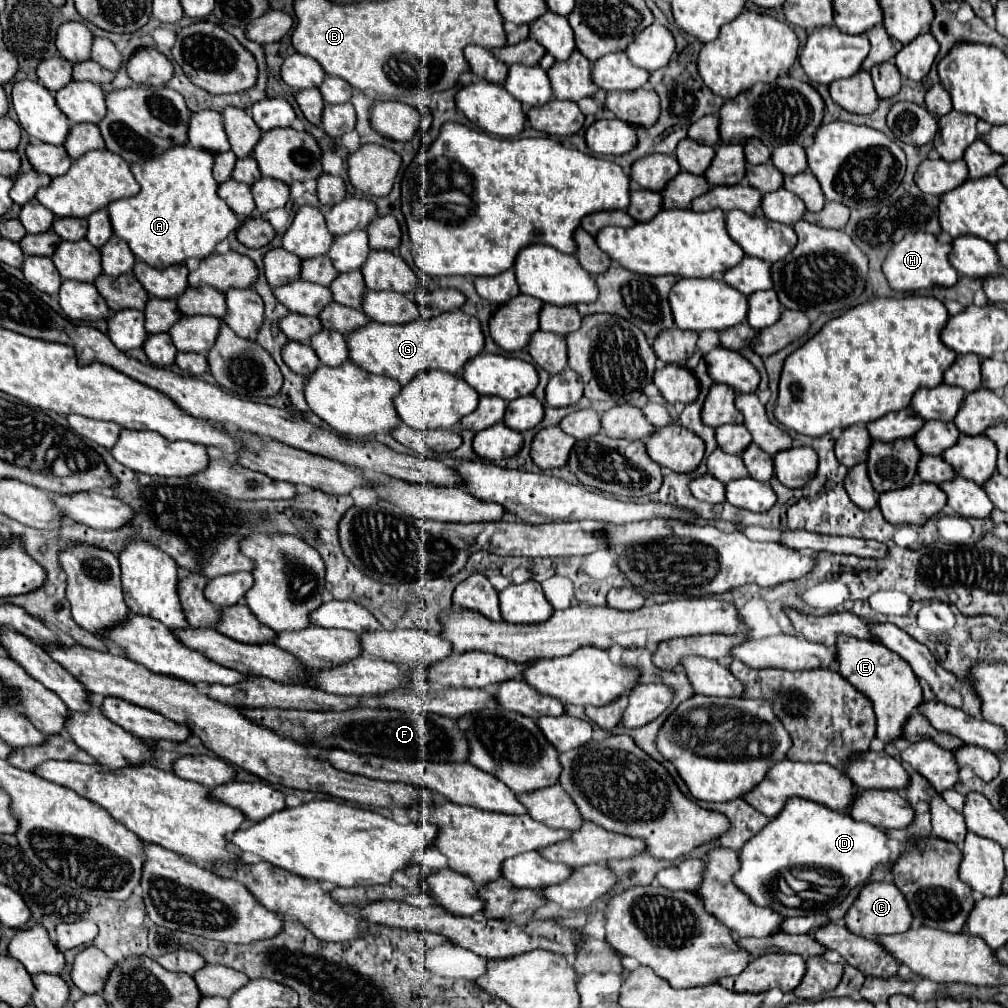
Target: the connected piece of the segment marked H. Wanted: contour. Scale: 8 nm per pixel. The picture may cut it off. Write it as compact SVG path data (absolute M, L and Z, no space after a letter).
M923 231L909 233L899 243L895 243L895 247L891 247L891 251L887 253L883 261L883 273L889 285L895 291L903 291L903 293L913 293L913 291L929 289L929 287L953 287L959 275L947 259L949 253L951 253L951 245L939 243L935 235L923 233Z

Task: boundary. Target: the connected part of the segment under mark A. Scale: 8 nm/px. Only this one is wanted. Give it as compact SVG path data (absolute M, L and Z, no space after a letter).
M169 147L161 155L143 163L131 163L131 171L141 185L135 197L111 201L107 205L113 235L125 239L133 255L151 267L169 267L185 259L205 259L215 245L239 227L237 215L219 199L213 179L213 155L205 149Z

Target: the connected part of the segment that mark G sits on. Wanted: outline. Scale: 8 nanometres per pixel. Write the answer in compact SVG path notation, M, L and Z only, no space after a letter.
M459 309L429 319L421 317L401 325L381 325L369 321L367 325L351 331L345 341L349 347L349 359L353 363L373 375L391 377L401 385L407 385L417 373L425 369L441 369L457 375L461 373L465 361L481 353L485 345L479 319L465 315Z

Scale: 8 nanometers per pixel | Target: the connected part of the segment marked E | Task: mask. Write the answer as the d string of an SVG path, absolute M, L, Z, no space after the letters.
M839 637L837 655L839 673L873 701L877 715L877 739L881 739L885 745L899 741L899 737L903 737L903 725L907 723L909 715L923 703L923 693L911 667L907 667L907 663L893 655L893 651L889 651L885 645L867 643L861 639Z

